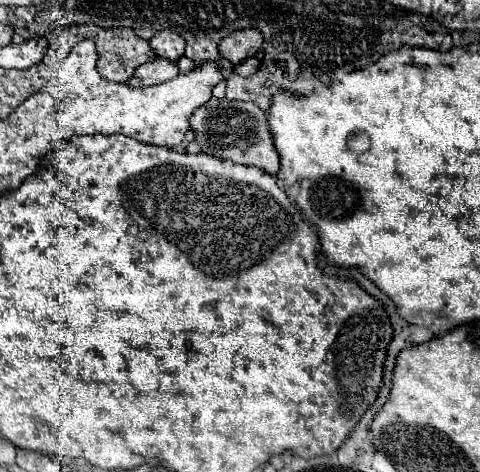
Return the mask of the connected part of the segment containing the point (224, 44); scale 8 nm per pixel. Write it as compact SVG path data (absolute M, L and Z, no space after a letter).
M243 29L227 35L219 43L219 51L233 65L239 65L247 57L253 57L263 45L263 35L257 29Z

